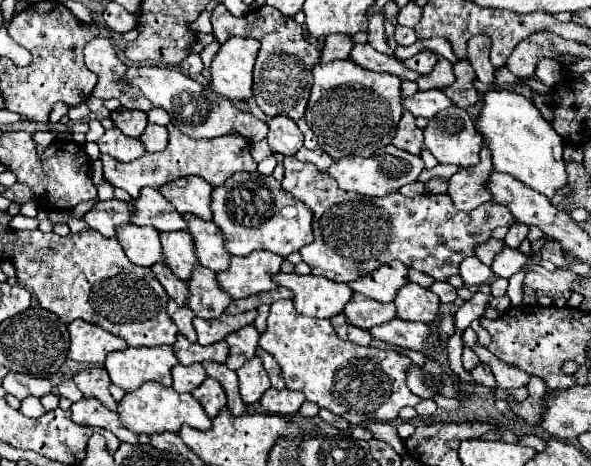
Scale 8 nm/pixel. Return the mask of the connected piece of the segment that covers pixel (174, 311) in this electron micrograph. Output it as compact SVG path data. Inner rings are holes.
M169 301L167 303L167 313L169 313L169 317L175 321L175 325L179 327L179 333L183 333L183 335L187 335L187 339L191 341L191 343L195 343L197 341L197 333L195 333L195 329L193 329L193 325L191 325L191 321L193 321L193 311L189 309L189 307L179 307L175 301Z

